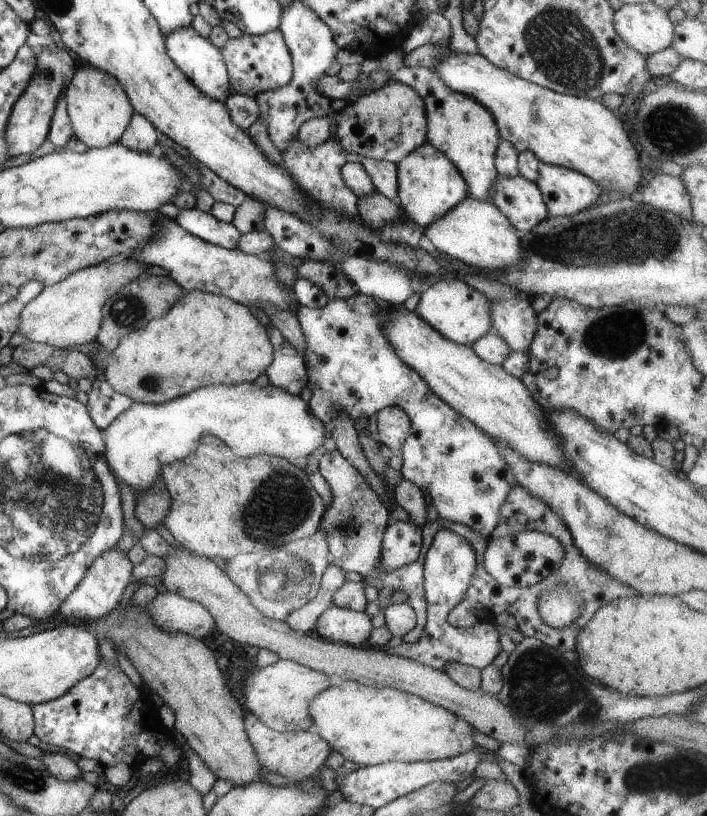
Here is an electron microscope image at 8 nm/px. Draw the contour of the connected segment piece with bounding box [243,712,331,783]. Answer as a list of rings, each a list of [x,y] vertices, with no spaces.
[[[248,712],[243,719],[248,740],[255,748],[264,770],[280,774],[295,783],[300,783],[304,778],[310,778],[316,771],[320,771],[331,753],[330,745],[314,731],[278,732]]]

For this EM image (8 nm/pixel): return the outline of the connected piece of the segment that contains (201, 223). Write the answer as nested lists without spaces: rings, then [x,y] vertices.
[[[182,209],[174,219],[186,232],[210,244],[236,250],[241,232],[232,224],[219,221],[210,213],[198,209]]]

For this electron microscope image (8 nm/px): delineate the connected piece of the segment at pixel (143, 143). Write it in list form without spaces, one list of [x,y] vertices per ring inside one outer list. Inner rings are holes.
[[[134,113],[130,124],[122,133],[120,142],[129,149],[152,153],[151,150],[159,141],[161,134],[157,128],[141,114]]]

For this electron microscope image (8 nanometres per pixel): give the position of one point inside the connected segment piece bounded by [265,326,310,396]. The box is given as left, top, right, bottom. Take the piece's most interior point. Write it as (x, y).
(288, 371)

